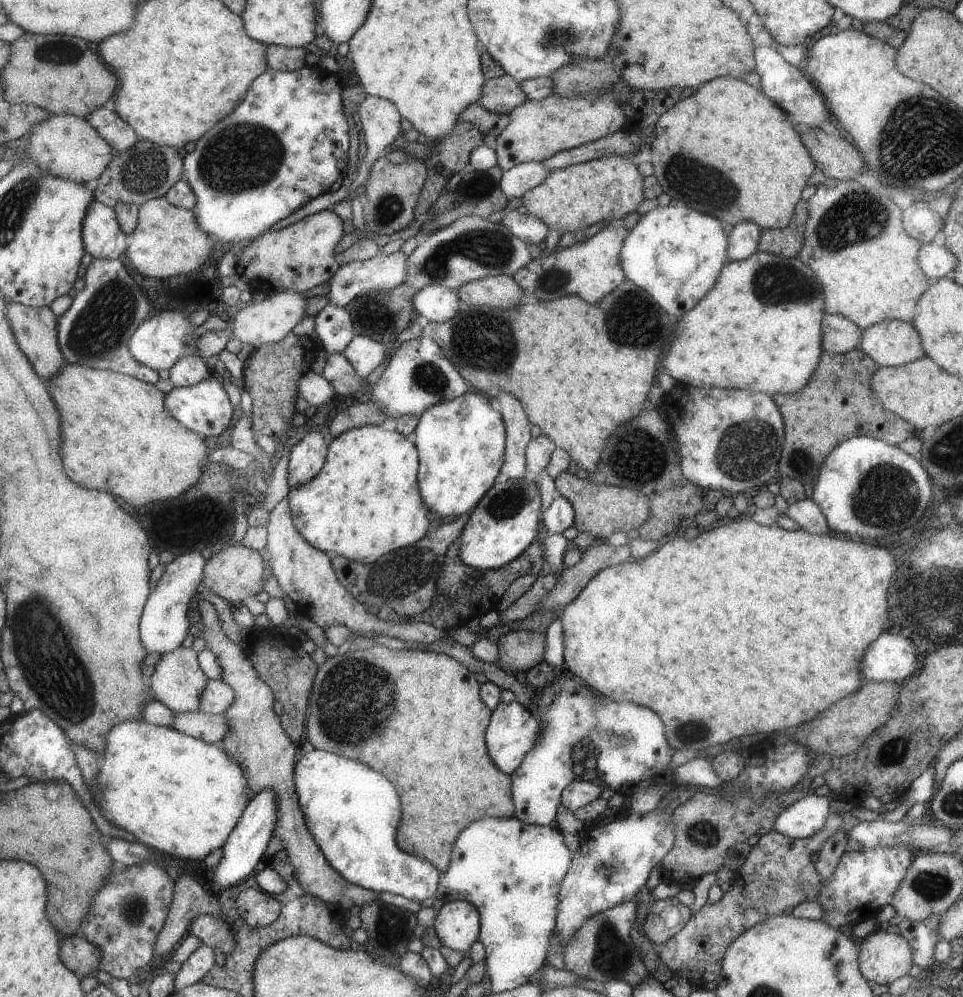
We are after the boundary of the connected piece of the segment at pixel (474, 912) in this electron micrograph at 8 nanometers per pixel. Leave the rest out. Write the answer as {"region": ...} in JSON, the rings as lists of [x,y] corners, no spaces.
{"region":[[[450,901],[437,913],[434,928],[444,946],[464,954],[479,940],[482,920],[475,905]]]}

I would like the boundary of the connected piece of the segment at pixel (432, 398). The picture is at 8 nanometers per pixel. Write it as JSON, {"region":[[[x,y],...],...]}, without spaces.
{"region":[[[418,337],[405,341],[390,357],[390,364],[376,383],[368,386],[366,396],[372,399],[379,410],[384,409],[389,416],[420,416],[432,405],[452,400],[466,392],[465,377],[448,360],[432,337]]]}

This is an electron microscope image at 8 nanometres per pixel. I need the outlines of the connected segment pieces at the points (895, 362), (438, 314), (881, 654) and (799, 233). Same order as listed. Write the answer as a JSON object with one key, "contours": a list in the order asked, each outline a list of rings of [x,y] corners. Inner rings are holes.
{"contours":[[[[886,319],[863,330],[859,348],[881,367],[902,366],[926,356],[917,328],[898,319]]],[[[431,284],[413,296],[413,308],[429,322],[443,323],[454,319],[462,308],[458,289]]],[[[884,632],[861,660],[861,677],[868,681],[896,681],[902,684],[918,668],[916,646],[910,638]]],[[[799,200],[792,220],[783,229],[762,229],[757,250],[783,257],[798,258],[805,243],[805,224],[808,218],[808,203]]]]}

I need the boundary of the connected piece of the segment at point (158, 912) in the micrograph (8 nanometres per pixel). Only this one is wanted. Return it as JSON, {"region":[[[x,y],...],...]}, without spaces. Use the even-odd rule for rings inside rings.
{"region":[[[145,861],[142,865],[126,866],[123,872],[113,872],[83,927],[84,937],[103,949],[102,970],[118,979],[129,979],[138,968],[152,960],[175,892],[175,880],[168,875],[167,869],[154,862]]]}

